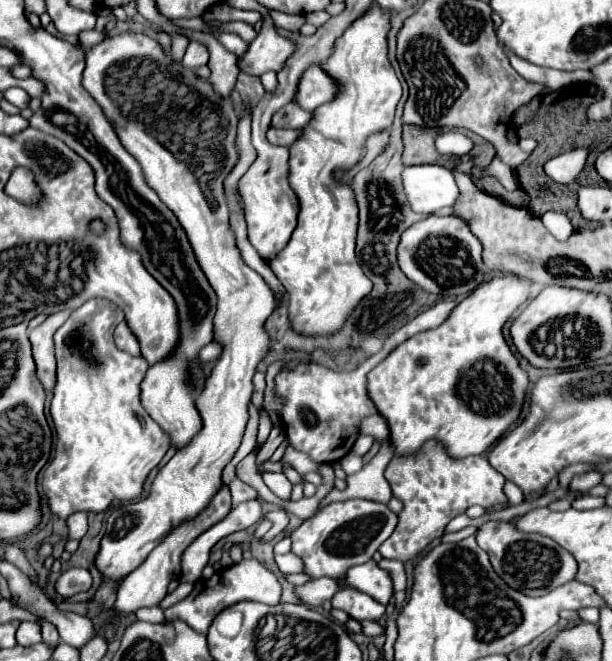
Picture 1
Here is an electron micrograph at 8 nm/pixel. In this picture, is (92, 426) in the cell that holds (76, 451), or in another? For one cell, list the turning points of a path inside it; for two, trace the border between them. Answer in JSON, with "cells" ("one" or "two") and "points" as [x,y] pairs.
{"cells":"one","points":[[81,438]]}

